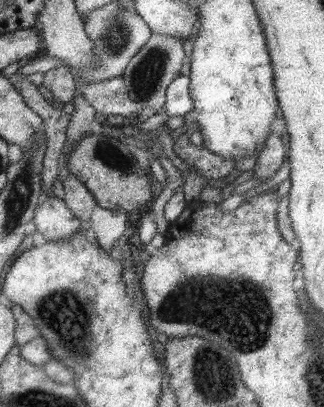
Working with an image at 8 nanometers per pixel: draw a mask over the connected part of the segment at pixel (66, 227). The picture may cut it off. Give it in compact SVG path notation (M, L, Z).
M56 196L42 199L33 220L33 230L50 242L69 240L76 231L82 229L82 225L66 203Z

